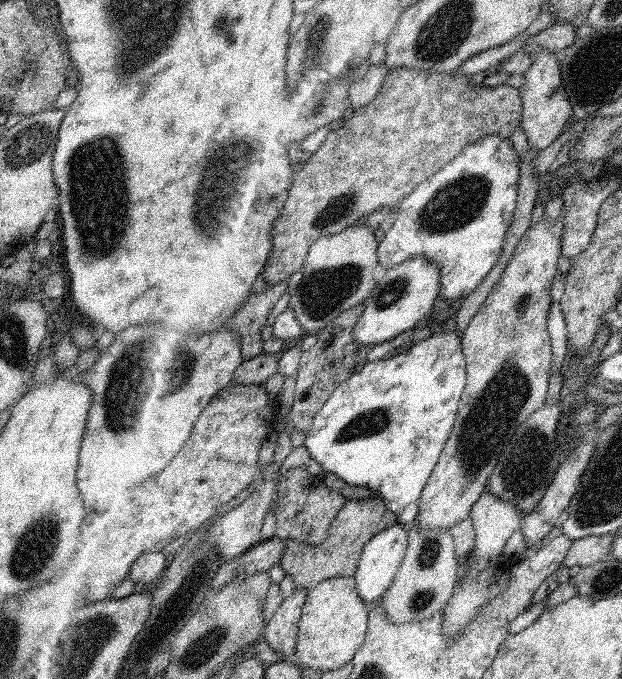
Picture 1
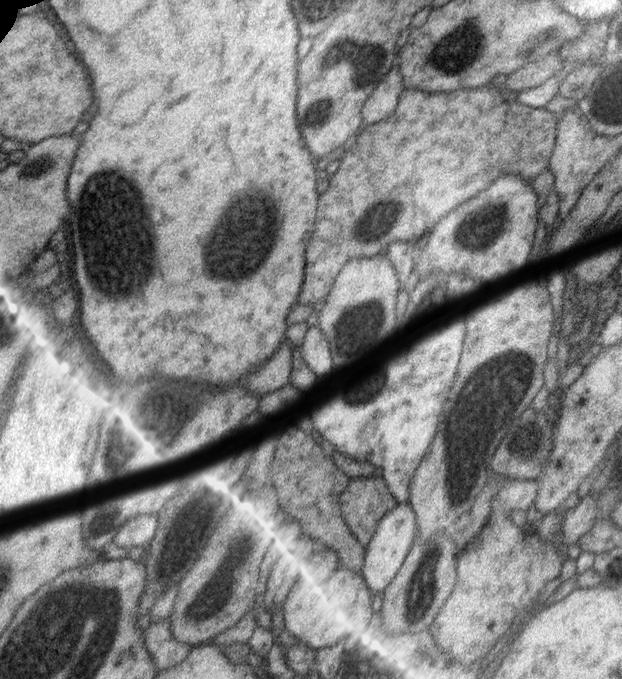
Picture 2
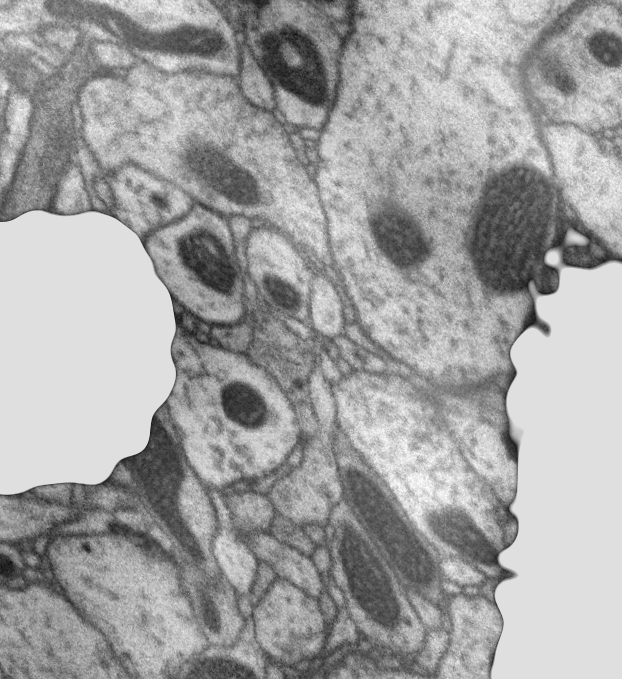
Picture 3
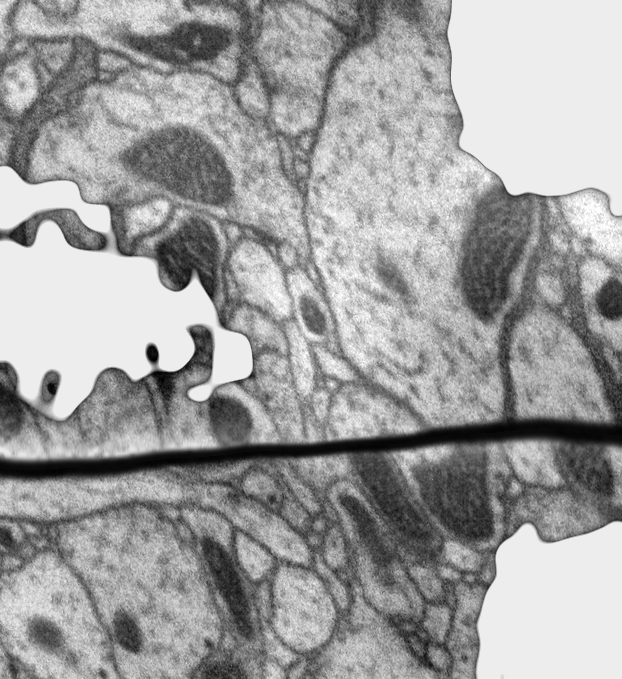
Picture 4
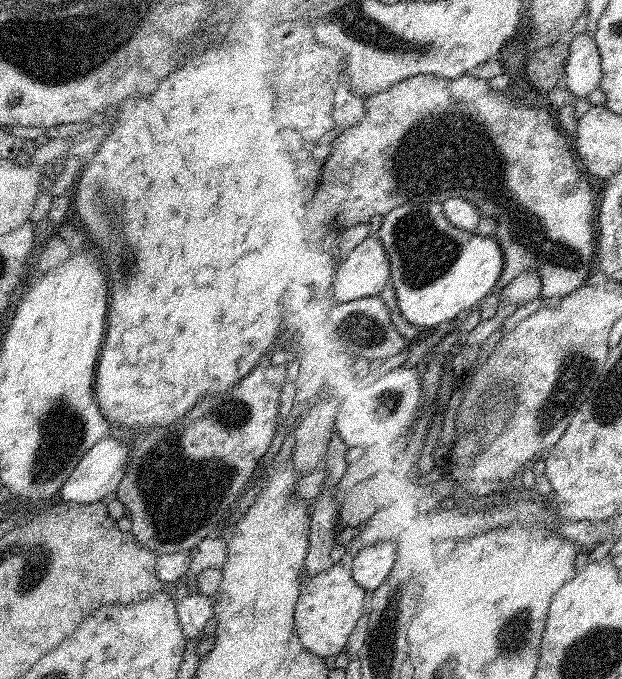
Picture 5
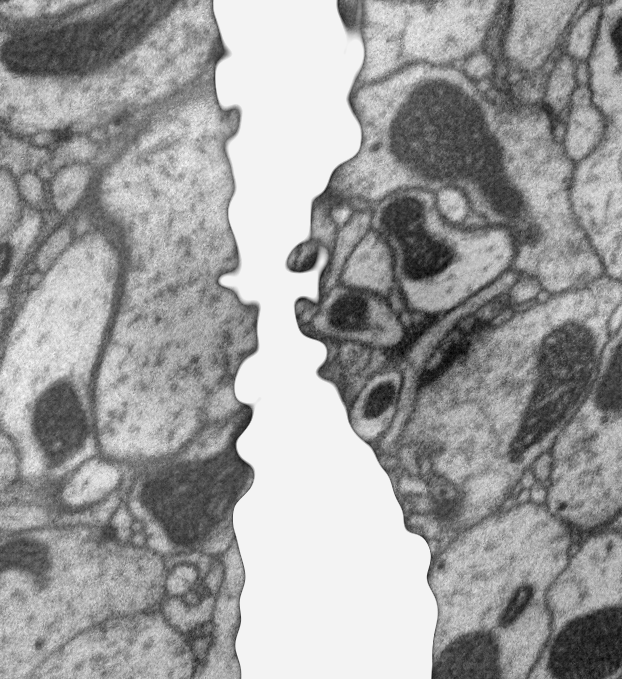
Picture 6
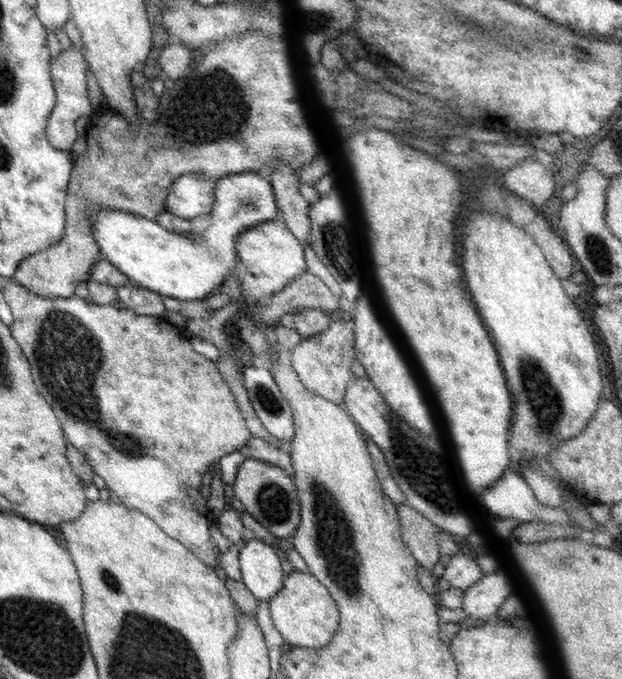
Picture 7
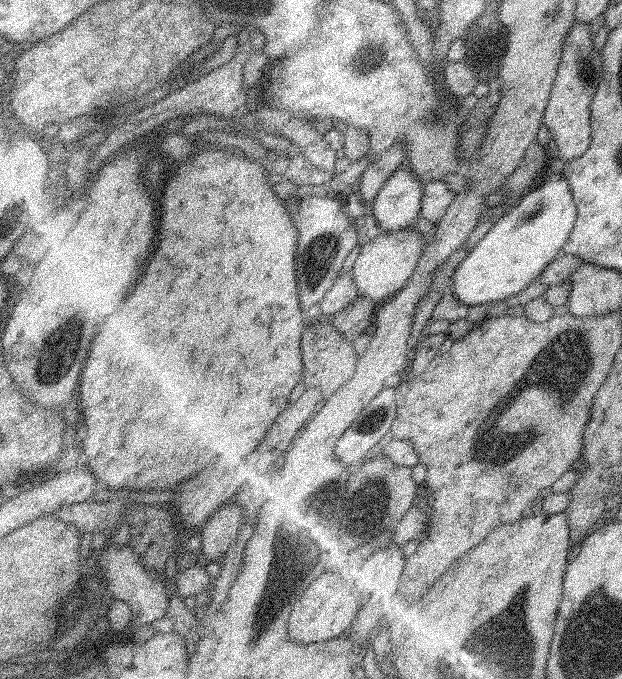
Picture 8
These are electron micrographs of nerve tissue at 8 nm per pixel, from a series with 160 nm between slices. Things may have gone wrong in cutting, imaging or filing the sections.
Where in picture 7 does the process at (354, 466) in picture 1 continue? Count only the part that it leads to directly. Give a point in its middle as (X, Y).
(275, 415)

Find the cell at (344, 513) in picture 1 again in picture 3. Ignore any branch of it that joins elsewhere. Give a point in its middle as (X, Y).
(251, 513)

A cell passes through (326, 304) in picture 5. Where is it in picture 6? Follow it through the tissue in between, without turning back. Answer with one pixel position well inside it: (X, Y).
(348, 237)

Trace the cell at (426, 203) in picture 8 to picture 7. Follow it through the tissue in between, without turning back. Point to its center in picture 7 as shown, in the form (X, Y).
(190, 195)

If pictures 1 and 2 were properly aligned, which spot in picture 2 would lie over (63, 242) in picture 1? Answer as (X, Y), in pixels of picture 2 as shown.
(69, 262)

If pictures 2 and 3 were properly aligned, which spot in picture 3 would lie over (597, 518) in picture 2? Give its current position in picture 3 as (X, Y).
(25, 525)

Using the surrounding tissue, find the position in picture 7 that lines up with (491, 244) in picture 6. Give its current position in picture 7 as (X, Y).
(143, 239)

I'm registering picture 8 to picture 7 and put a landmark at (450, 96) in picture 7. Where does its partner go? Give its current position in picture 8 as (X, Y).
(152, 93)

